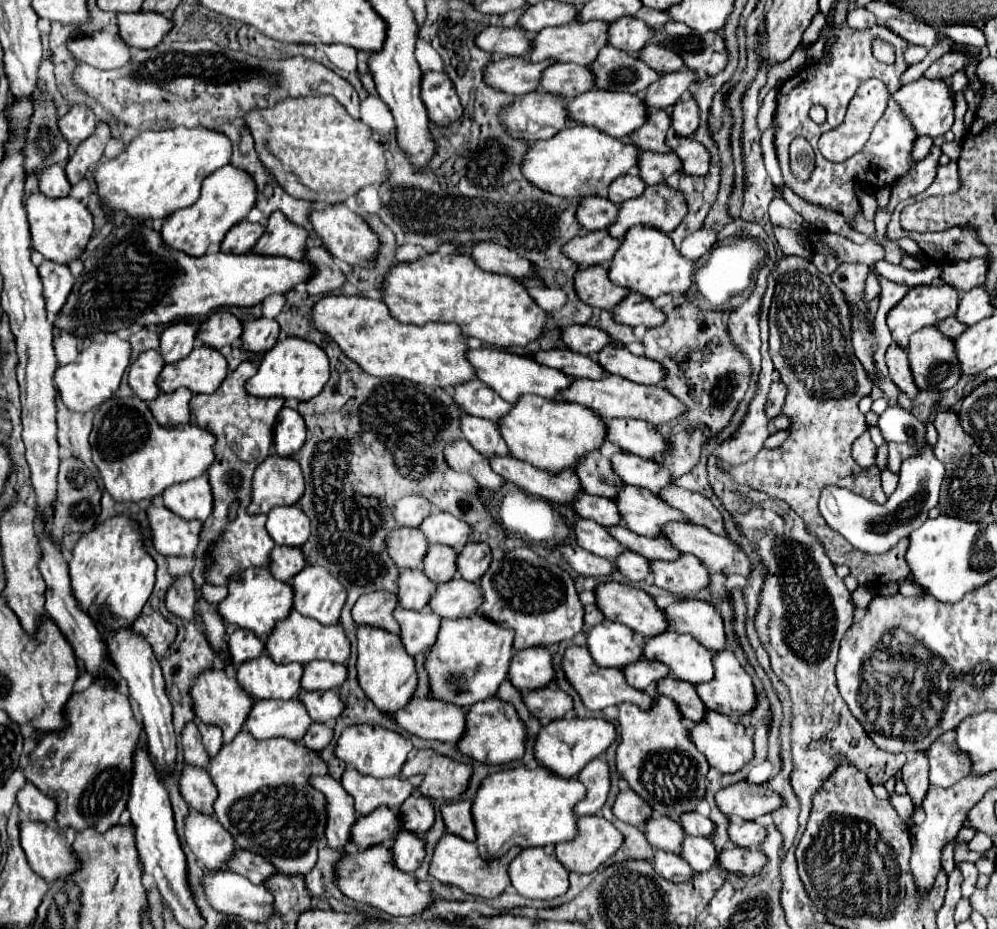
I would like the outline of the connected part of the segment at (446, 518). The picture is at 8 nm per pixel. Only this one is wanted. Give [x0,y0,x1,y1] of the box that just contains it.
[419,509,471,547]

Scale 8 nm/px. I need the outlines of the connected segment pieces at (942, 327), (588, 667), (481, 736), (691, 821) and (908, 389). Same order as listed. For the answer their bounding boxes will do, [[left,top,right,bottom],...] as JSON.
[[937,317,967,339],[561,647,653,711],[457,697,525,765],[681,811,715,837],[885,343,919,397]]

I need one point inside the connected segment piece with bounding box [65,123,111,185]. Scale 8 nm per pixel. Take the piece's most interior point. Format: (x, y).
(89, 152)

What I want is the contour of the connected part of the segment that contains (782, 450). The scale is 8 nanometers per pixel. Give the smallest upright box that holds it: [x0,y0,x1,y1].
[729,255,909,585]

